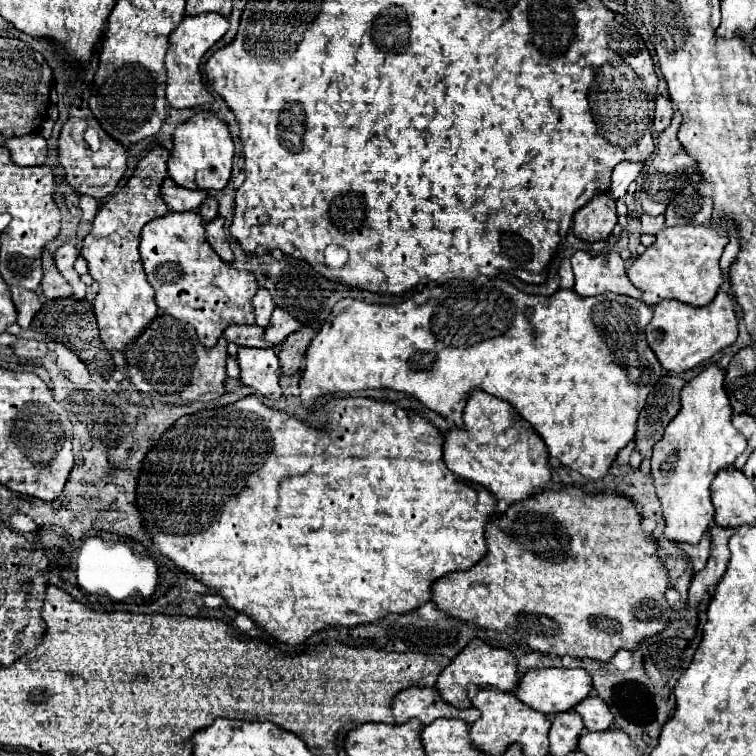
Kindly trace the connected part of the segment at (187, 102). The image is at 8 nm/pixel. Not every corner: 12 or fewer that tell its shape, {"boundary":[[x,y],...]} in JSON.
{"boundary":[[216,12],[184,16],[170,34],[166,98],[212,104],[200,60],[228,30]]}

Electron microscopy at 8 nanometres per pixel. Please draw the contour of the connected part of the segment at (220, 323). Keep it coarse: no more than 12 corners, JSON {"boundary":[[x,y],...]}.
{"boundary":[[198,212],[142,228],[156,306],[212,348],[256,324],[258,282],[224,262]]}

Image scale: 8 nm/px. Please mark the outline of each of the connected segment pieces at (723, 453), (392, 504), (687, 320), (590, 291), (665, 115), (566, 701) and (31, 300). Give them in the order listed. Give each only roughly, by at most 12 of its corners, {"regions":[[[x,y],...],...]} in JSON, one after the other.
{"regions":[[[706,366],[654,444],[664,536],[698,544],[710,484],[746,450],[724,372]],[[386,400],[178,418],[154,548],[290,646],[430,602],[496,498]],[[726,292],[662,300],[646,326],[660,364],[690,370],[738,338]],[[618,252],[572,258],[578,296],[642,292]],[[656,98],[652,130],[664,132],[672,120],[672,102]],[[530,668],[514,694],[550,716],[592,690],[582,668]],[[10,286],[18,324],[28,328],[40,310],[38,294]]]}

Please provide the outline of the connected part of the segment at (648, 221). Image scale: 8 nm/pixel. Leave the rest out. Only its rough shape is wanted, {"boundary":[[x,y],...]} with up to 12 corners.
{"boundary":[[640,216],[640,230],[658,234],[664,228],[664,216]]}

